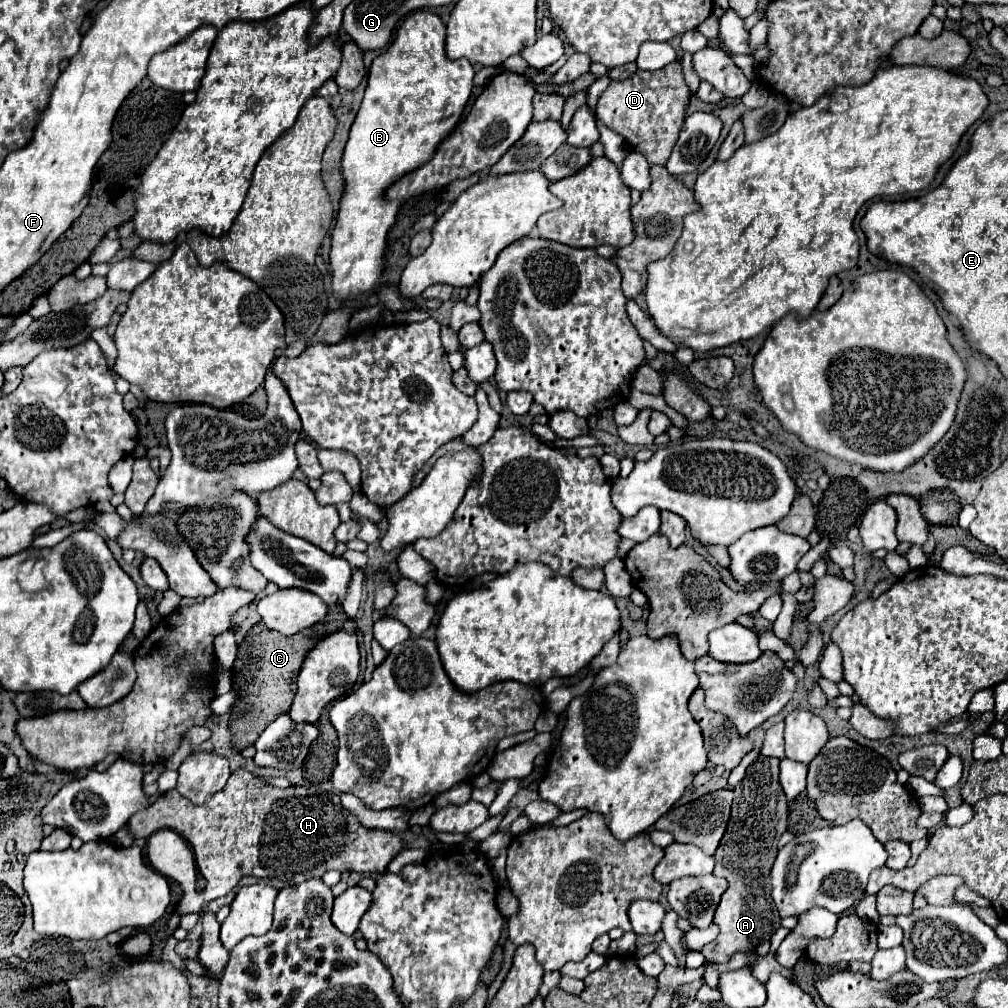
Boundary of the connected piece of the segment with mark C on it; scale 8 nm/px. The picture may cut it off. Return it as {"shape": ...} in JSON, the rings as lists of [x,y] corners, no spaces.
{"shape":[[[258,622],[244,638],[244,642],[238,646],[238,656],[234,664],[234,676],[232,680],[242,686],[242,680],[248,678],[250,686],[244,686],[244,692],[240,692],[240,700],[234,704],[230,714],[230,728],[234,734],[234,748],[244,750],[252,746],[262,734],[262,730],[274,722],[280,714],[288,712],[294,700],[294,682],[300,672],[300,666],[308,652],[314,648],[314,642],[318,642],[316,628],[298,632],[294,636],[278,634],[276,630],[270,630]]]}

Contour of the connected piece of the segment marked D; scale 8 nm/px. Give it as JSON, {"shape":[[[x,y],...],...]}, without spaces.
{"shape":[[[672,62],[662,70],[656,72],[636,70],[630,78],[612,82],[598,98],[596,118],[604,126],[620,134],[632,146],[632,150],[644,154],[650,164],[664,166],[670,158],[672,148],[676,146],[678,132],[686,120],[690,100],[692,90],[684,80],[682,64]]]}

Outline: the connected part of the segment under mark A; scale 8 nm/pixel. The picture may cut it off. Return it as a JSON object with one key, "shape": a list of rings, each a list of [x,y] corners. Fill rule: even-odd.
{"shape":[[[760,754],[748,766],[742,782],[734,786],[732,816],[714,854],[714,874],[724,876],[730,886],[722,894],[714,914],[714,924],[720,928],[720,934],[710,946],[702,950],[704,958],[712,964],[728,964],[736,952],[752,952],[760,942],[770,940],[772,932],[780,928],[780,914],[770,894],[764,894],[768,890],[768,872],[778,854],[774,842],[786,832],[788,820],[788,802],[778,780],[778,764],[778,758],[766,758]],[[756,886],[758,894],[750,894],[748,890]]]}

